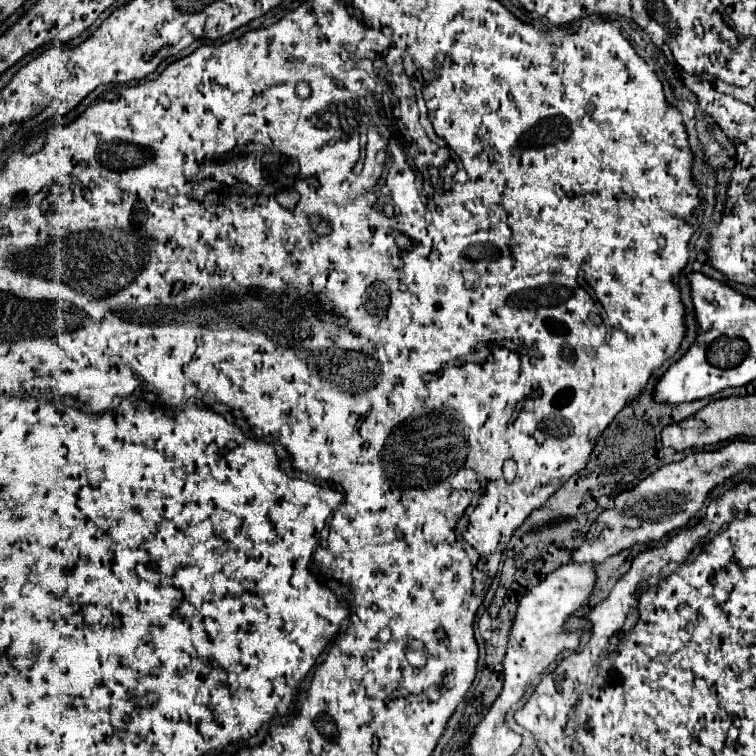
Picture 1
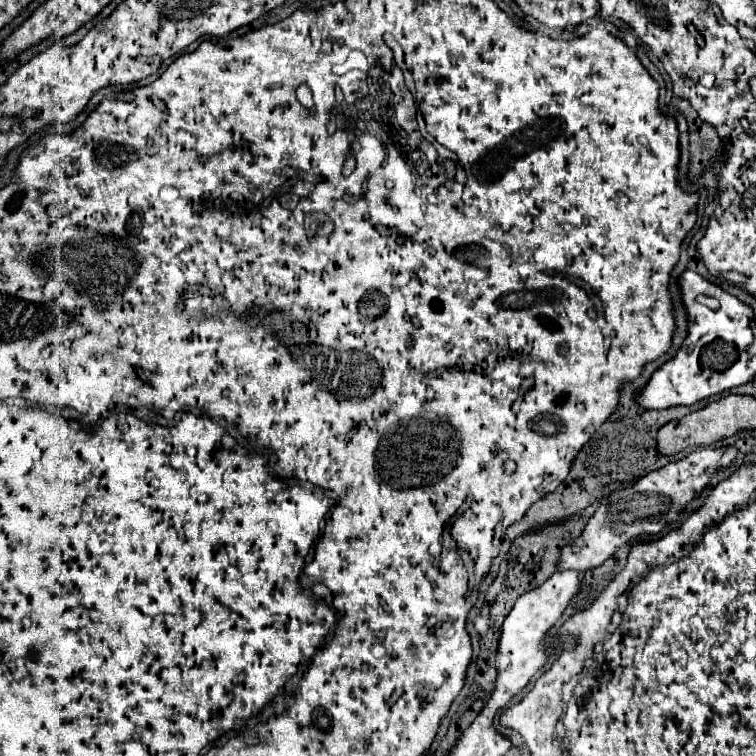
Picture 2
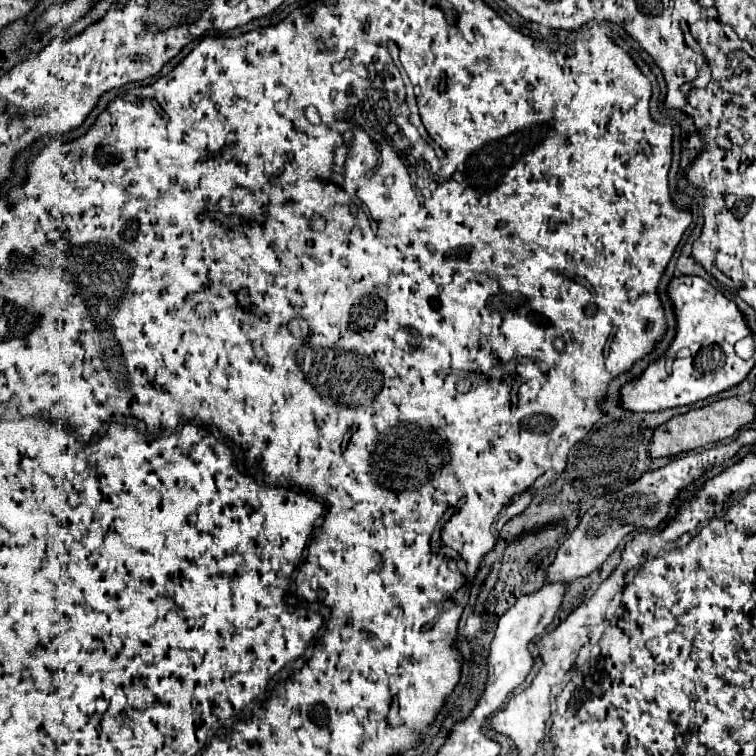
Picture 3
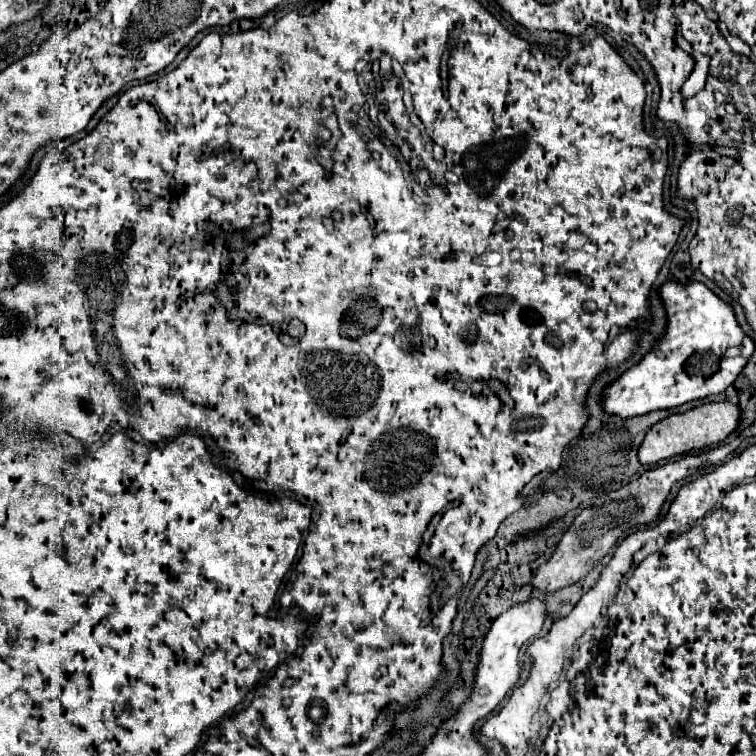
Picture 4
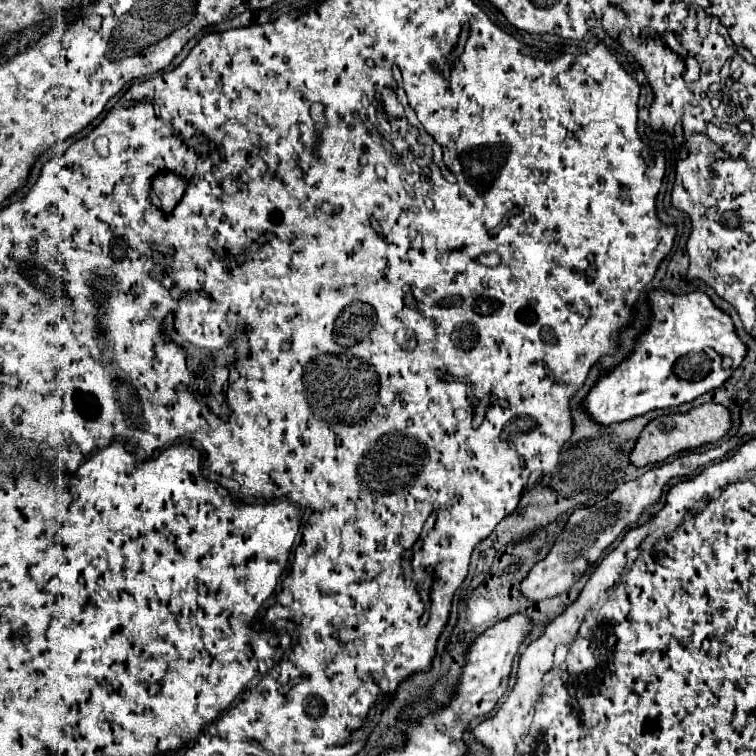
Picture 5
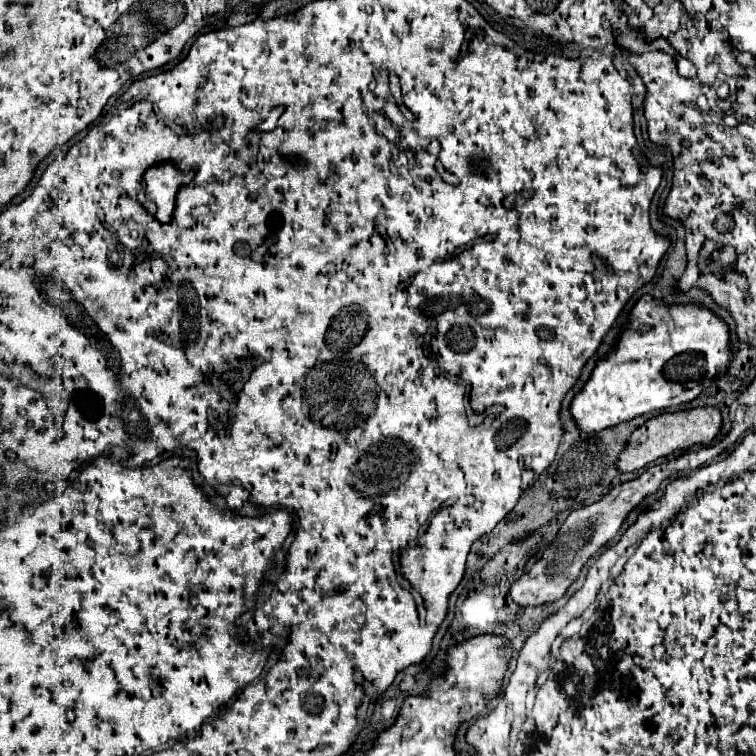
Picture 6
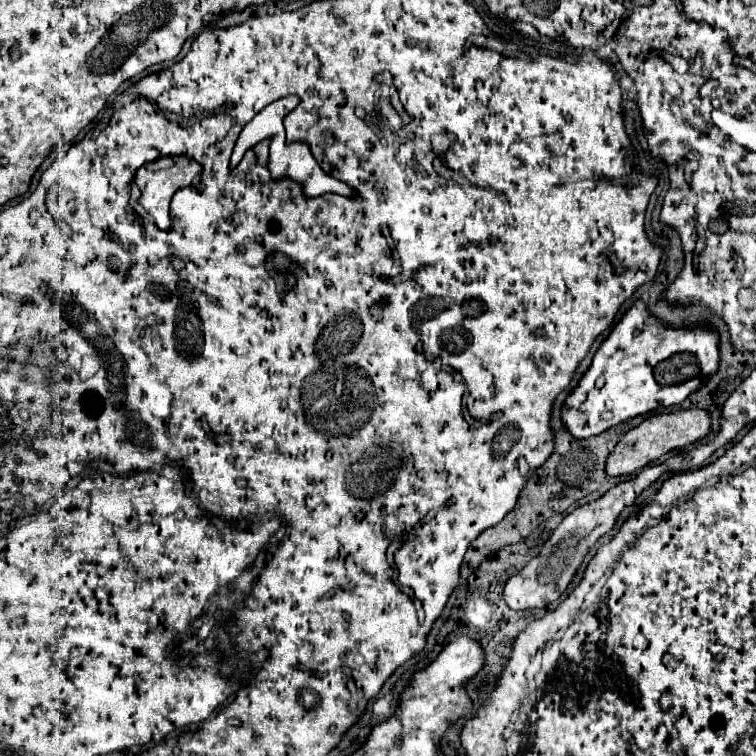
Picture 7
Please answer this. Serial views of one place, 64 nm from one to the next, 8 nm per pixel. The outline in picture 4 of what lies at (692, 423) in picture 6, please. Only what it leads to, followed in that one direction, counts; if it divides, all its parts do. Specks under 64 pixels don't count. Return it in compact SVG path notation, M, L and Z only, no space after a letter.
M710 402L696 406L684 414L672 414L666 420L654 424L638 450L638 458L642 464L654 464L664 458L676 458L690 450L702 450L714 444L724 442L742 422L742 408L734 402Z

